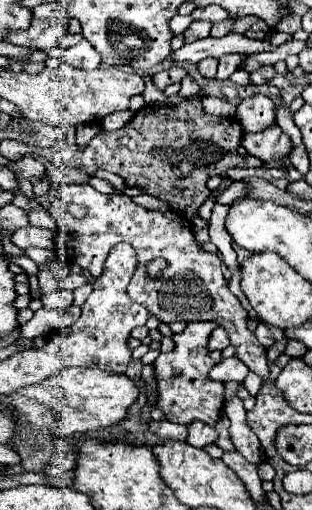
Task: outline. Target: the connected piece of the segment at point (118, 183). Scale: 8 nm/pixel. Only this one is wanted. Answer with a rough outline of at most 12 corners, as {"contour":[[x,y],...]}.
{"contour":[[99,170],[94,176],[109,181],[118,192],[126,189],[124,179]]}

